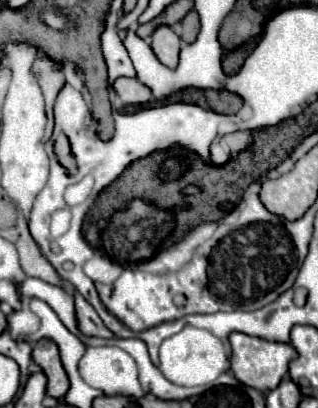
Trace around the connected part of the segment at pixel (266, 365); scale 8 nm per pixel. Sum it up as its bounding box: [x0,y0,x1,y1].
[229,332,297,392]

